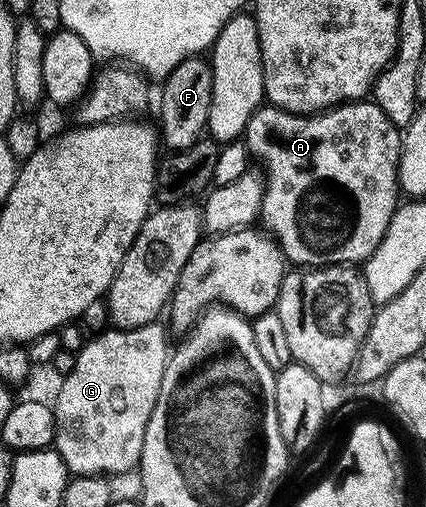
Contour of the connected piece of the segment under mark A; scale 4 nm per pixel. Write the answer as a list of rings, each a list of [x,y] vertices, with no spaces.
[[[346,101],[338,103],[336,107],[330,107],[320,113],[311,115],[297,115],[294,111],[285,111],[281,107],[263,105],[247,121],[243,136],[243,147],[250,151],[252,158],[257,159],[265,166],[263,168],[264,191],[262,193],[262,207],[259,219],[264,230],[268,231],[281,251],[285,254],[286,260],[298,268],[307,267],[328,267],[330,265],[361,265],[366,262],[376,247],[380,245],[382,237],[387,233],[388,223],[392,215],[396,213],[399,206],[398,167],[400,165],[402,132],[391,121],[387,121],[387,113],[379,109],[379,105],[372,101]]]

